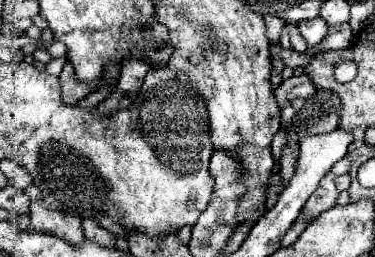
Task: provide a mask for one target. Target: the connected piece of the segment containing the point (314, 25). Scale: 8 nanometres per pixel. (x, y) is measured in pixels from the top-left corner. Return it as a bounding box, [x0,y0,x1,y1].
[298,17,328,47]

